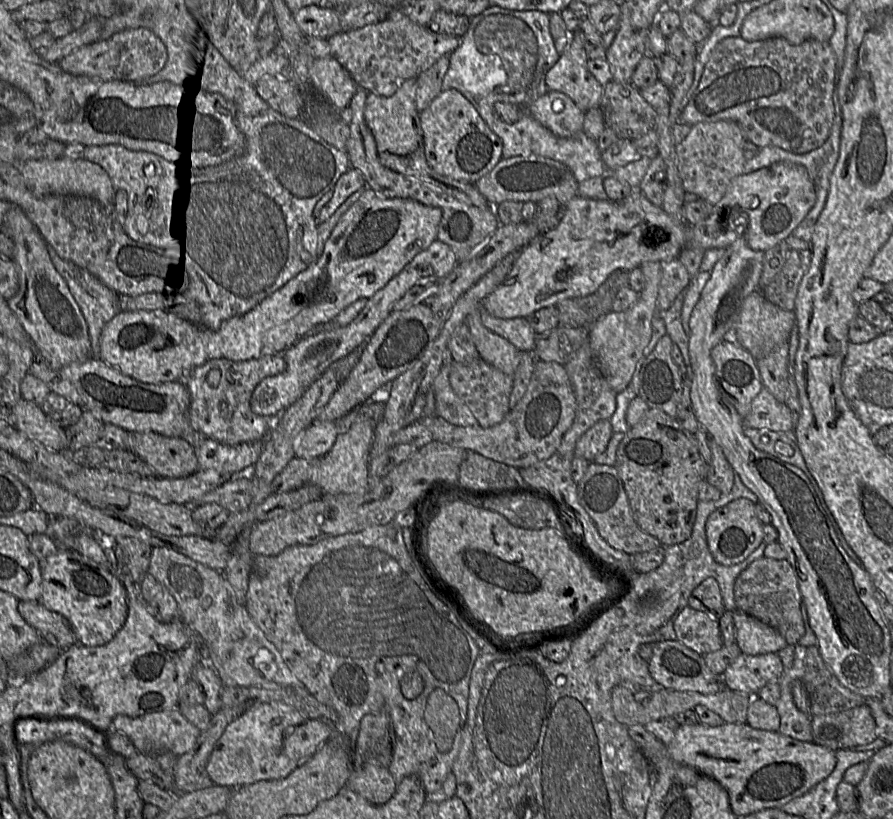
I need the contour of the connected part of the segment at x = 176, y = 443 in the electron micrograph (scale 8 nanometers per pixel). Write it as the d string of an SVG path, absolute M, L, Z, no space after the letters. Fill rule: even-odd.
M130 432L130 450L156 473L166 478L188 477L198 470L196 448L182 438L166 437L155 432Z

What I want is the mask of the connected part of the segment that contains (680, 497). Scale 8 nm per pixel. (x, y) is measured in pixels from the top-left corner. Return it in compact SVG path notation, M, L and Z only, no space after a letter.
M649 408L641 420L625 433L617 449L614 467L623 482L635 522L642 531L655 537L661 546L669 546L682 543L691 536L699 486L705 479L707 466L699 453L695 435L684 429L676 418L657 408Z

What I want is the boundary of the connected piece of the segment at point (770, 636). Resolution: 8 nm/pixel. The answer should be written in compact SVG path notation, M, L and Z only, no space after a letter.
M738 609L733 611L733 623L735 643L741 653L777 653L787 645L785 639L774 628Z

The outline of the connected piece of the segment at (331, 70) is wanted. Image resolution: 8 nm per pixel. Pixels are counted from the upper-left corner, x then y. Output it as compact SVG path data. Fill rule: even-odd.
M331 55L311 58L309 76L313 88L336 110L347 107L359 88L340 62Z

